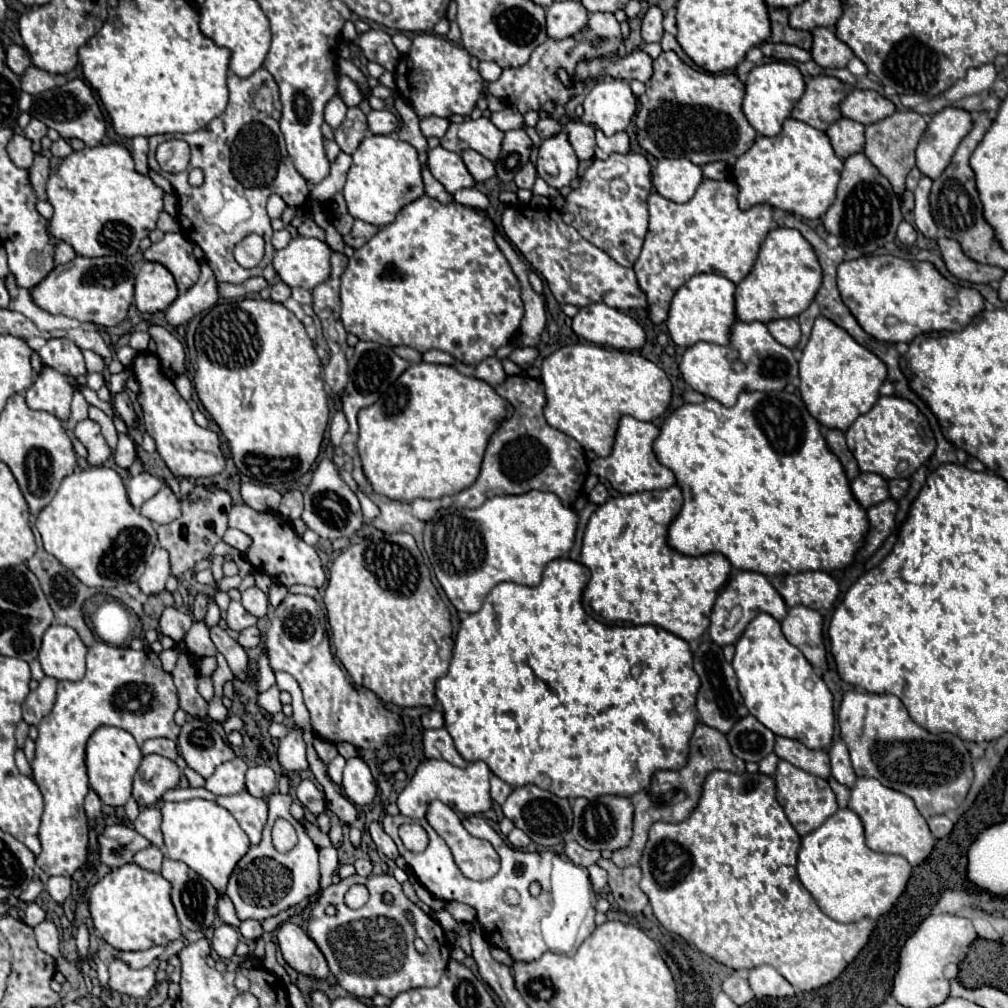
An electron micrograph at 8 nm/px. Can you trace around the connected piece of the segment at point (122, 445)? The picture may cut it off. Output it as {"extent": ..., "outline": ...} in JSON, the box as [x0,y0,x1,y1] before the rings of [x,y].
{"extent":[115,433,135,469],"outline":[[[119,433],[119,445],[117,445],[117,449],[115,449],[115,463],[119,465],[119,467],[125,467],[125,469],[129,469],[131,465],[133,465],[133,461],[135,461],[135,443],[133,443],[133,439],[129,437],[129,435],[125,435],[125,433]]]}

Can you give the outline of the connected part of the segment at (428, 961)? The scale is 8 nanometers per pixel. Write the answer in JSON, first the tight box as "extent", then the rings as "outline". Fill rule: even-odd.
{"extent":[307,875,451,999],"outline":[[[353,875],[349,879],[341,879],[341,883],[337,885],[329,885],[327,889],[323,889],[319,901],[311,907],[307,933],[323,951],[329,969],[337,977],[339,985],[361,999],[371,999],[375,995],[385,995],[393,999],[407,989],[435,987],[451,957],[451,943],[441,925],[409,901],[397,879],[391,875]],[[355,883],[369,889],[369,901],[357,911],[349,909],[343,903],[343,895]],[[385,891],[393,893],[393,905],[383,903],[381,895]],[[329,905],[337,909],[335,915],[325,913]],[[407,913],[413,915],[413,921],[407,919]],[[417,937],[421,937],[423,943],[429,947],[425,955],[417,953],[417,949],[413,947],[413,941]]]}

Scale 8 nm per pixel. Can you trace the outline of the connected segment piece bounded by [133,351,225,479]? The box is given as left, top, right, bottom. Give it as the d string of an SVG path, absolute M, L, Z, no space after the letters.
M149 351L139 353L133 361L133 371L137 383L141 385L139 403L143 409L145 431L155 439L157 451L165 461L165 465L169 467L169 471L175 477L187 477L187 479L219 475L225 469L225 457L219 447L219 437L213 431L195 425L187 401L177 393L175 385L161 373L159 359Z

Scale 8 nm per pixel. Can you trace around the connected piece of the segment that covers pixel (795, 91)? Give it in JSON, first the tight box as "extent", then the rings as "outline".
{"extent":[743,61,805,137],"outline":[[[771,61],[765,65],[757,65],[751,69],[745,81],[745,99],[743,99],[743,113],[747,121],[755,127],[757,133],[765,137],[773,137],[781,133],[783,121],[791,115],[795,103],[801,99],[805,91],[805,81],[801,71],[793,63],[785,61]]]}

